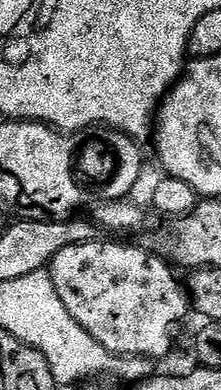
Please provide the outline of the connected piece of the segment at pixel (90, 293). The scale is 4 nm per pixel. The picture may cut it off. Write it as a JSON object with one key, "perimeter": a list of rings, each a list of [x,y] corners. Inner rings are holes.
{"perimeter":[[[100,239],[87,244],[67,246],[55,254],[48,266],[51,282],[67,306],[67,314],[95,338],[107,350],[117,356],[147,356],[154,362],[160,362],[173,348],[173,335],[181,328],[181,323],[191,316],[191,301],[188,291],[177,281],[178,273],[171,267],[170,261],[160,255],[152,256],[141,248],[132,248],[129,244],[101,244]]]}

